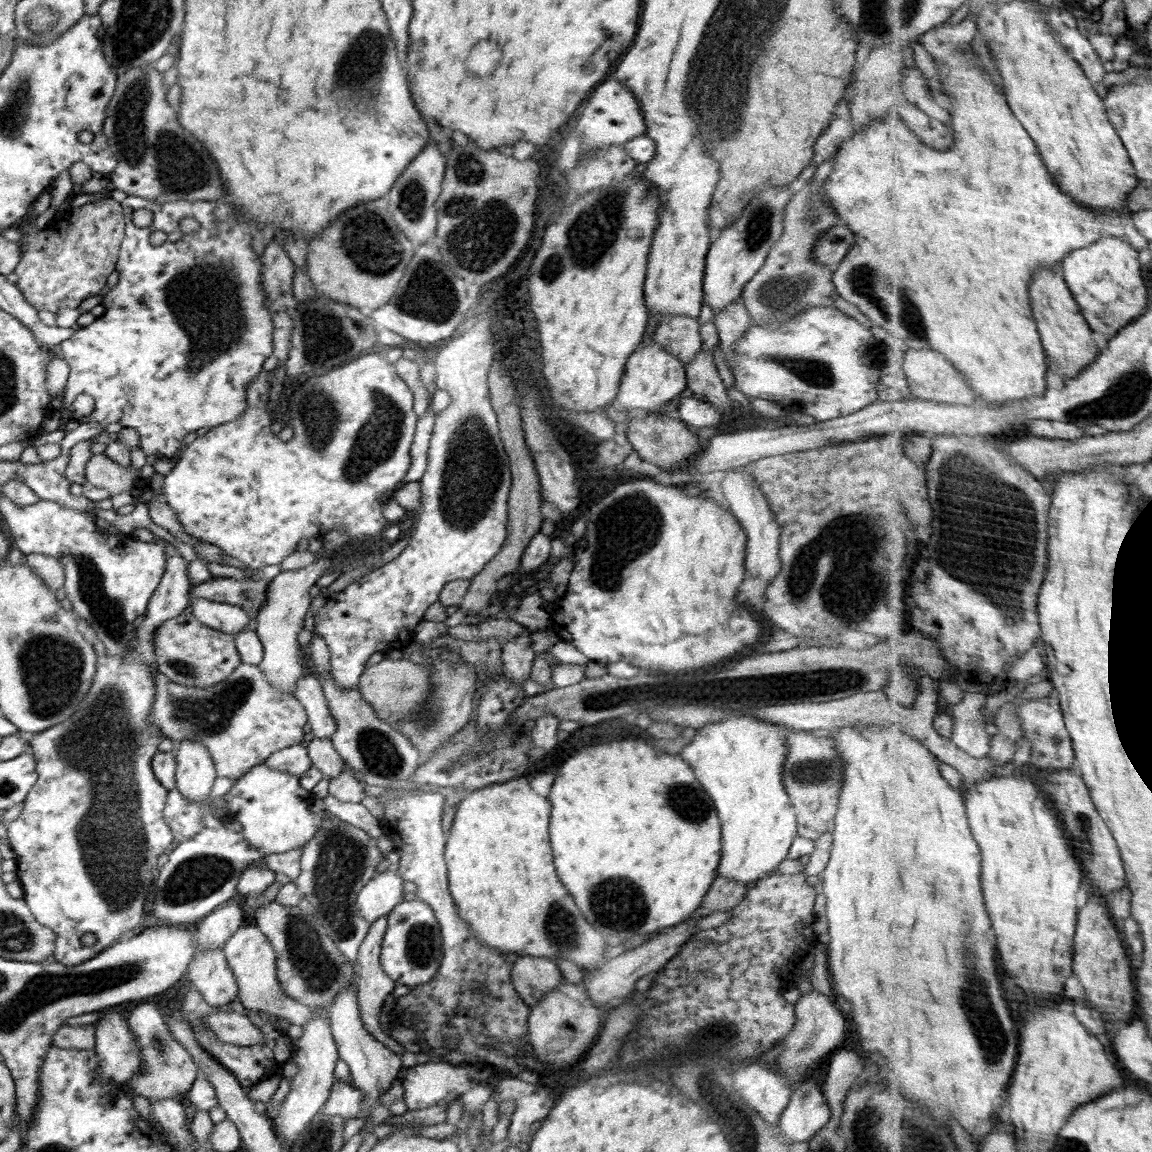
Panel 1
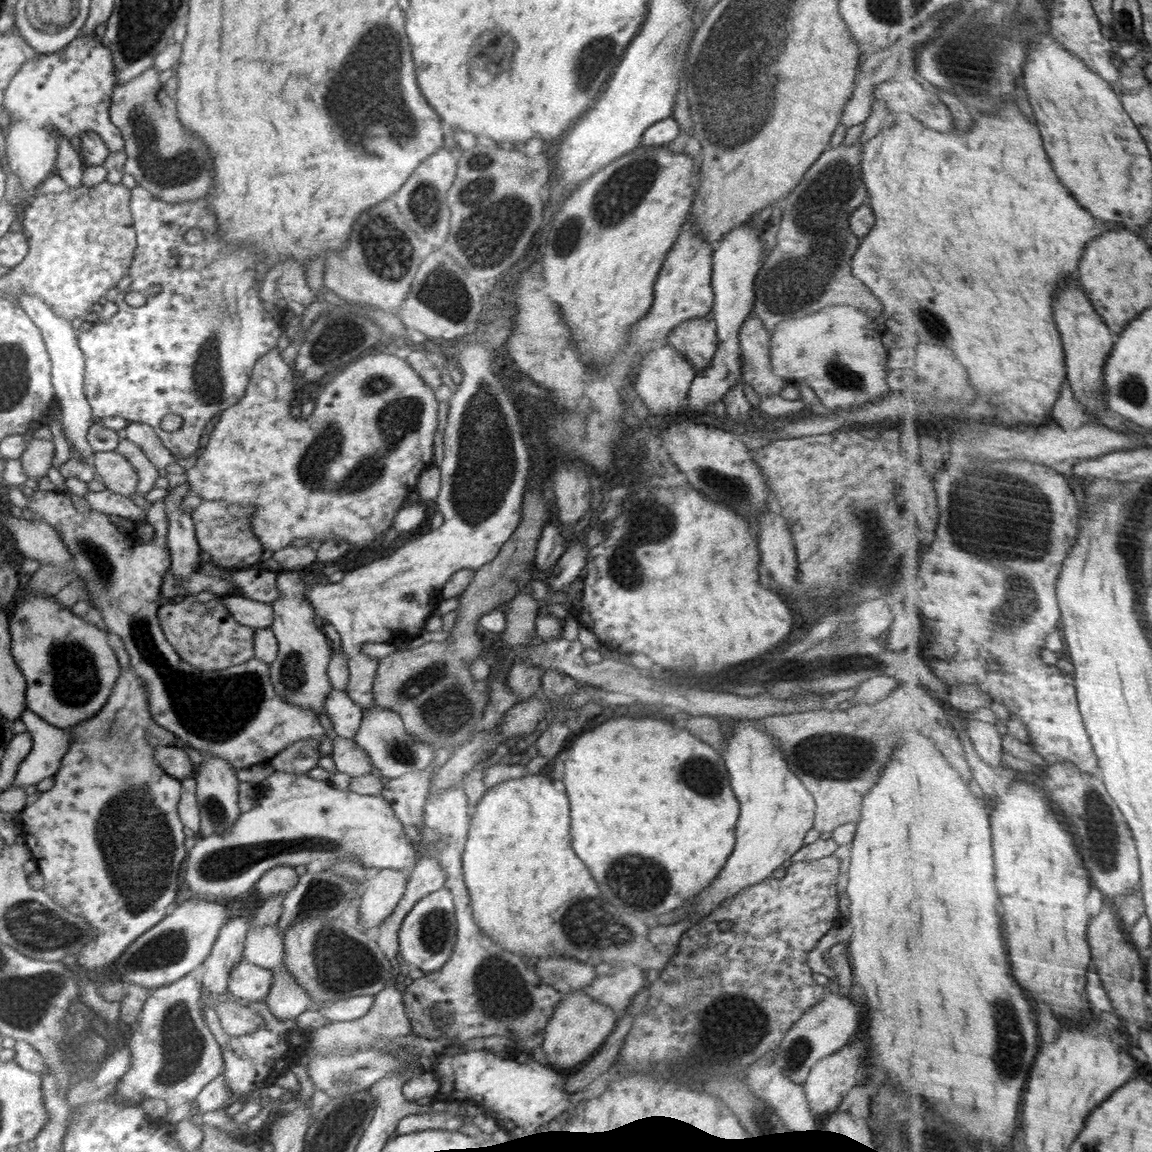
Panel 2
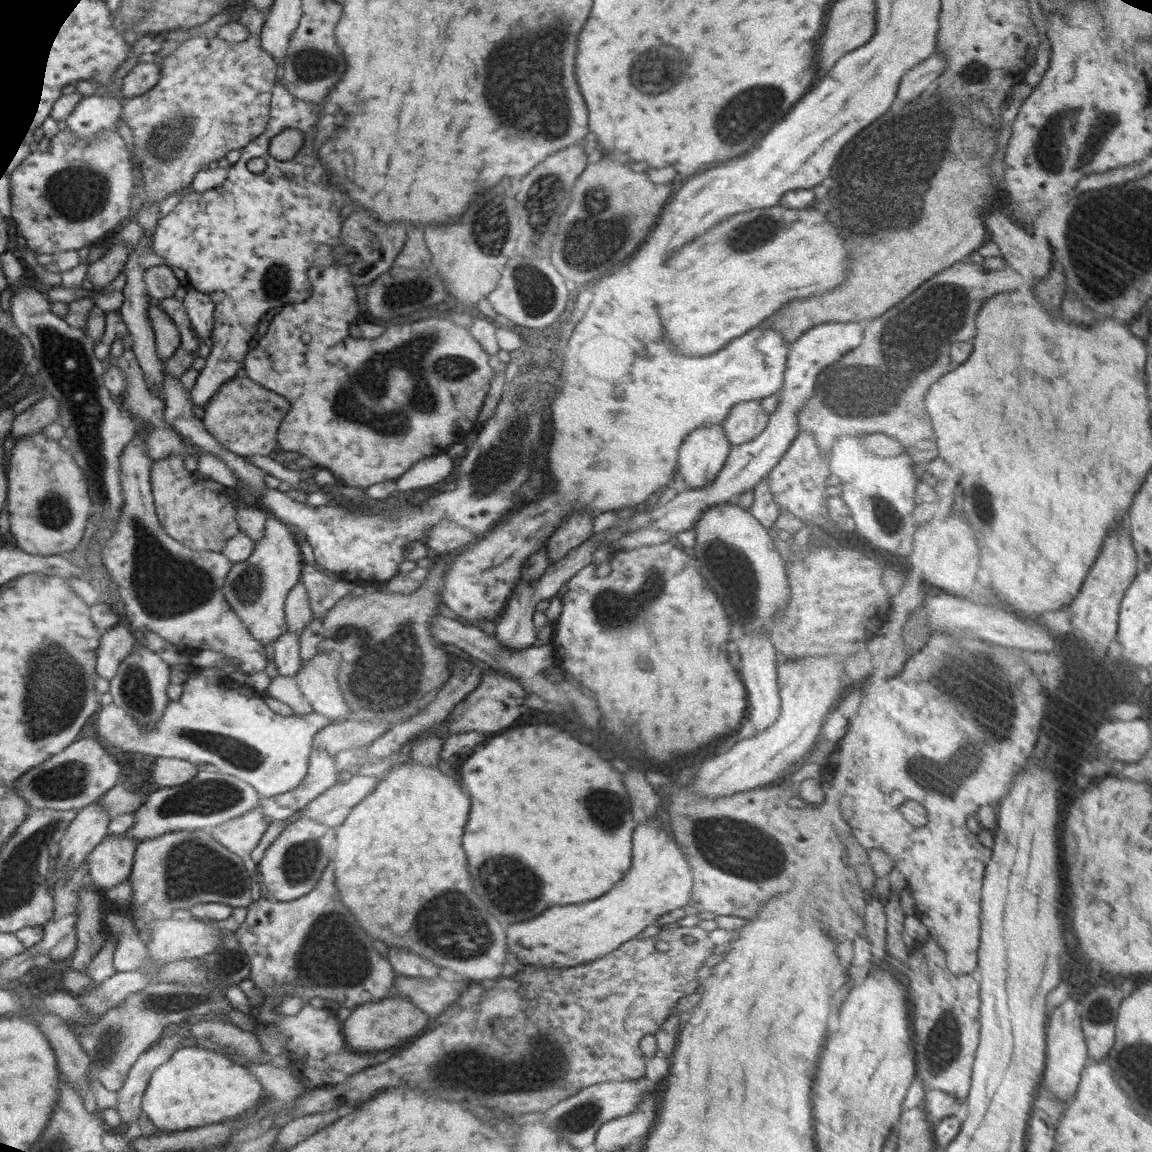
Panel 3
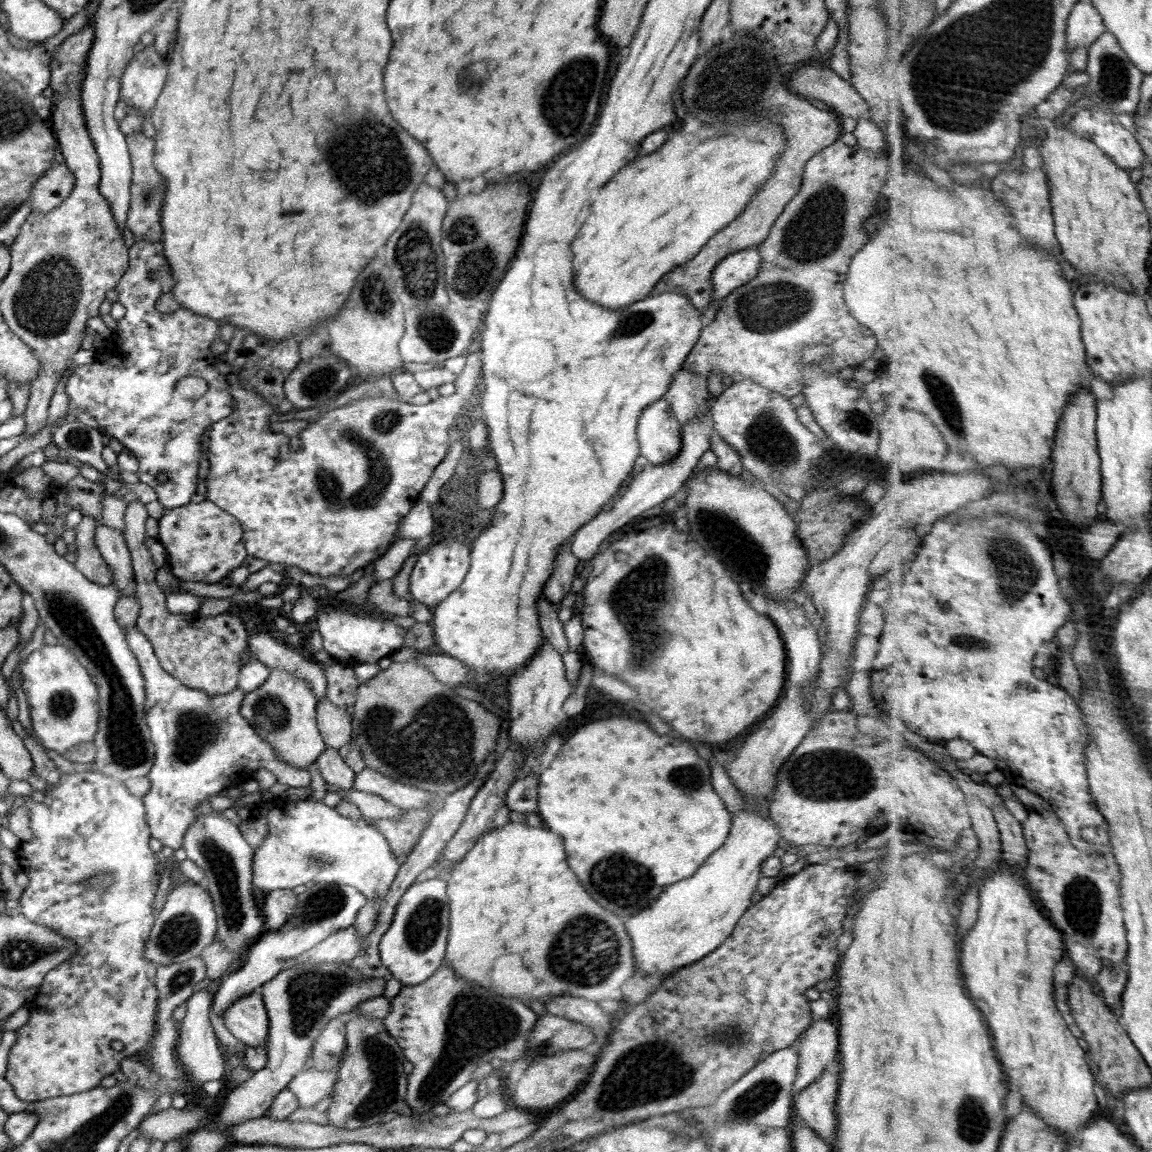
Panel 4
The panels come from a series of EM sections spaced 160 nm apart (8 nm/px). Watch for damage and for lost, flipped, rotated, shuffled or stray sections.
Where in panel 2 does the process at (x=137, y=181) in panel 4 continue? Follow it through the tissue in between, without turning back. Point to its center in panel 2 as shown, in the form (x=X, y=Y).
(x=172, y=163)

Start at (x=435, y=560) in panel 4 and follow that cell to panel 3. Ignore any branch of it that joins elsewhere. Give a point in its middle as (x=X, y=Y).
(x=445, y=537)

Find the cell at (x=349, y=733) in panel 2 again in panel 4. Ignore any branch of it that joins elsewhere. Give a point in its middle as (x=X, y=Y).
(x=335, y=772)

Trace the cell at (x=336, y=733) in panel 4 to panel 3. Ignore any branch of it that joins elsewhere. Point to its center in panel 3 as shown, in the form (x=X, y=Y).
(x=298, y=615)

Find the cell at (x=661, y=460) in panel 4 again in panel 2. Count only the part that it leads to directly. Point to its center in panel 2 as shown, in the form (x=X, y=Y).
(x=664, y=378)

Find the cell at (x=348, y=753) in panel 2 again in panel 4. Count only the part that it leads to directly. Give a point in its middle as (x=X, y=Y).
(x=371, y=807)

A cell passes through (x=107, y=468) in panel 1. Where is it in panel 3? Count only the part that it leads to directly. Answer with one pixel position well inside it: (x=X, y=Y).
(x=168, y=340)

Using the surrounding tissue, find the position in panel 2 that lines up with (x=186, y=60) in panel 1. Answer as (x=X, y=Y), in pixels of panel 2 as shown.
(x=197, y=49)

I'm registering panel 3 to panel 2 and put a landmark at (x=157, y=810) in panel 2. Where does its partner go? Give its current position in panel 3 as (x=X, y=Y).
(x=81, y=654)

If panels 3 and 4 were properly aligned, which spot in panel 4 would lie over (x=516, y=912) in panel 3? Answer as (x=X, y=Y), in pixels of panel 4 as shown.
(x=636, y=912)

